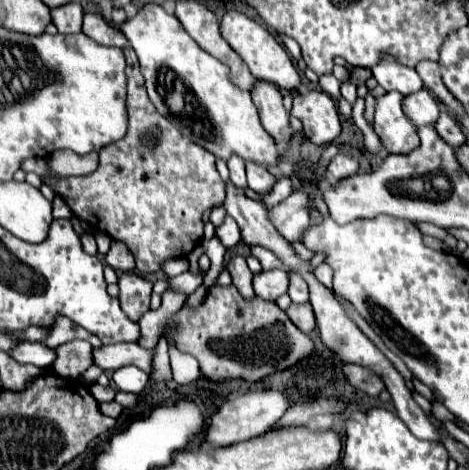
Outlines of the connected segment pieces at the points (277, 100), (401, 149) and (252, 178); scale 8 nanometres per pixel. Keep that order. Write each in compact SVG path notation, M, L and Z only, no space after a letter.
M256 79L252 89L252 101L258 107L264 129L276 139L282 141L282 129L288 125L288 113L282 107L282 93L276 85Z
M390 91L376 101L374 131L388 153L408 155L420 147L420 137L416 125L404 113L402 101L404 95L398 91Z
M248 161L246 163L246 173L248 173L248 187L254 189L260 195L268 195L276 183L276 177L266 171L266 167Z

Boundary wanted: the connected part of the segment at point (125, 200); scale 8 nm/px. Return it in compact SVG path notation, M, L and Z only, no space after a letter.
M132 47L124 49L126 55L126 75L128 75L128 131L124 139L112 143L100 151L98 169L90 175L72 177L66 181L56 181L50 187L60 195L72 213L86 221L92 229L108 233L112 239L128 245L136 259L136 269L142 275L162 271L162 265L174 257L188 255L202 239L202 215L224 203L226 183L220 179L212 153L200 149L200 145L188 141L166 117L162 117L146 95L144 79L140 73L138 57Z

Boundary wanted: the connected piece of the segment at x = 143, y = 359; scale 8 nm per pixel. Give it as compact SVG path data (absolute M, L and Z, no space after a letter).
M120 343L120 345L104 345L94 349L94 365L104 371L116 371L124 365L136 365L146 373L152 373L156 349L144 349L138 343Z

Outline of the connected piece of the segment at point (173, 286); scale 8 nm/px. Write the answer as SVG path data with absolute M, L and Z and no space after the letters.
M190 271L182 273L182 275L176 275L172 279L168 279L170 283L170 291L176 291L176 293L182 293L182 295L192 295L196 291L196 287L202 285L202 277L196 277L192 275Z

